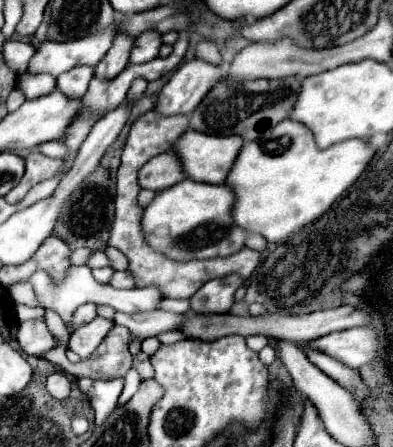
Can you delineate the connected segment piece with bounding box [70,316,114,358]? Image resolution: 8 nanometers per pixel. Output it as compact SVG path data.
M97 316L90 324L76 328L76 332L70 336L70 350L76 352L80 358L88 358L113 325L113 321Z

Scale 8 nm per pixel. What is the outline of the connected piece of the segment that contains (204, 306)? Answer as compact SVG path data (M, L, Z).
M228 274L226 278L214 278L206 282L192 298L192 310L200 314L218 314L230 310L234 304L234 292L242 286L242 276Z

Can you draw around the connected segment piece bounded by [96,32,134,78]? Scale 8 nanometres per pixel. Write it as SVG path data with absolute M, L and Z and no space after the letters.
M118 32L116 40L112 42L112 48L96 66L96 76L98 78L116 78L126 68L132 46L134 46L134 38L128 38L126 32Z

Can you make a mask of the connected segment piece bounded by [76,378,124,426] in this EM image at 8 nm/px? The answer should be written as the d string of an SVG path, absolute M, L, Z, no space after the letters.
M78 378L76 382L80 390L90 398L90 404L96 412L96 426L100 426L100 422L104 422L104 418L116 408L116 402L122 394L124 378L112 378L112 380Z

